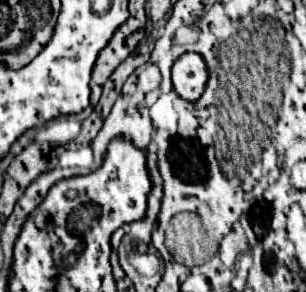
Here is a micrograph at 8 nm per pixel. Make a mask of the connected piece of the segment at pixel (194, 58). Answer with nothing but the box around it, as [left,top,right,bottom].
[172,53,206,101]

